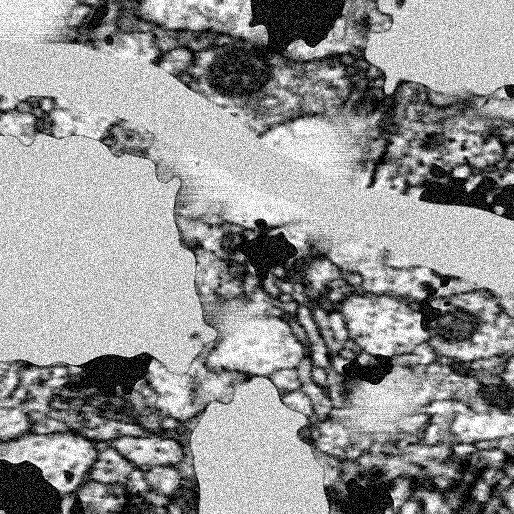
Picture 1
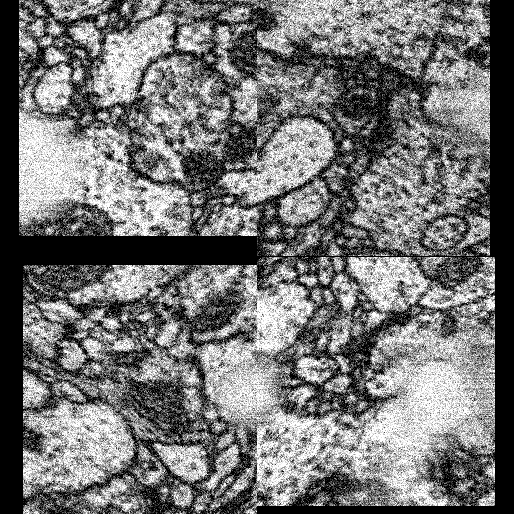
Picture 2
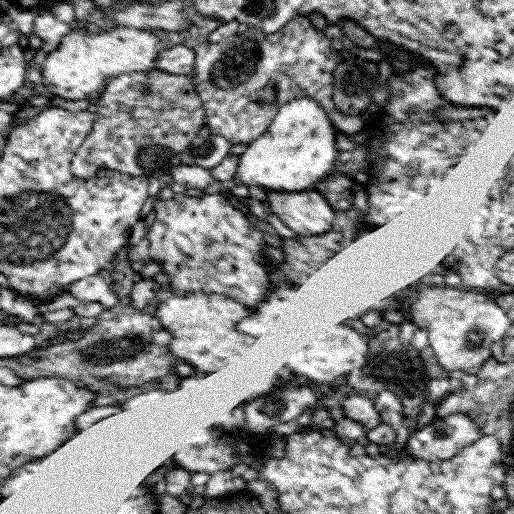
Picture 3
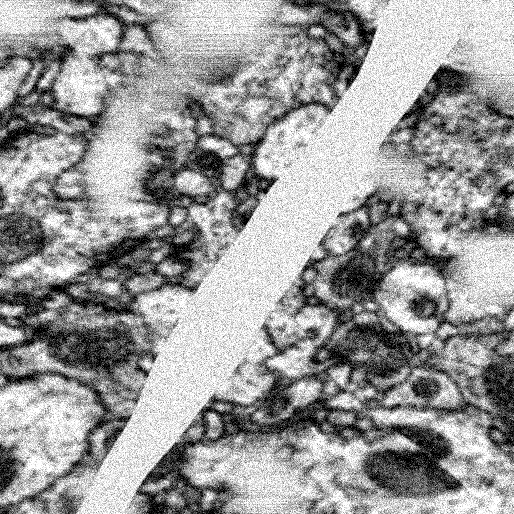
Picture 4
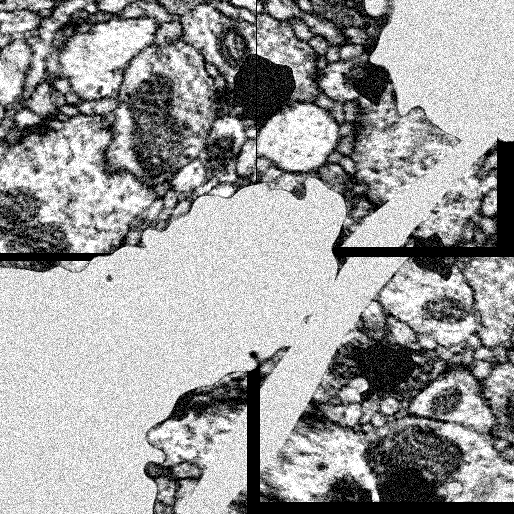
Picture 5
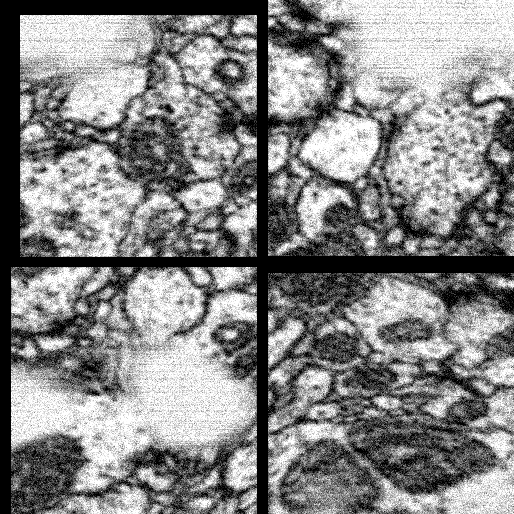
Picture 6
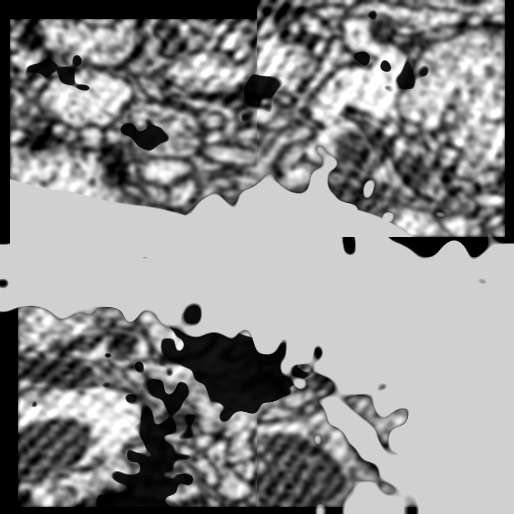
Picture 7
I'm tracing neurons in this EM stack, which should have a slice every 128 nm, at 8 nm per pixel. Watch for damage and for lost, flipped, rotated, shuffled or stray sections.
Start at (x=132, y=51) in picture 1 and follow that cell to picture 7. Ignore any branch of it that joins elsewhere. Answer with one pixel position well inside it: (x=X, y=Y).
(x=98, y=97)

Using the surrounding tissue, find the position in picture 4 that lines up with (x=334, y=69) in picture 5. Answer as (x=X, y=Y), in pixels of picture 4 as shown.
(x=348, y=59)

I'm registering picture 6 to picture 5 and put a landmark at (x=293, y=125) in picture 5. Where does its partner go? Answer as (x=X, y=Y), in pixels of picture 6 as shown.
(x=329, y=143)

